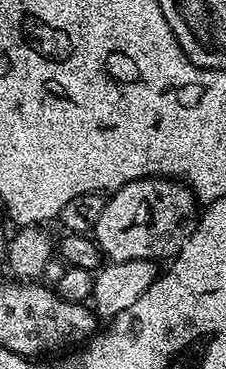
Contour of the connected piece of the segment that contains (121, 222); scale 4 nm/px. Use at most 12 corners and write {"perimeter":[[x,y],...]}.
{"perimeter":[[176,178],[112,191],[91,234],[109,262],[172,260],[199,203]]}

